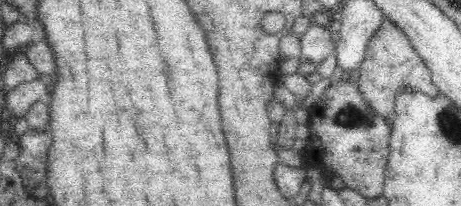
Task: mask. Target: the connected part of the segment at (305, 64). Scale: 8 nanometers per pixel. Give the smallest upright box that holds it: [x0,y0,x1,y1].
[297,21,336,77]

